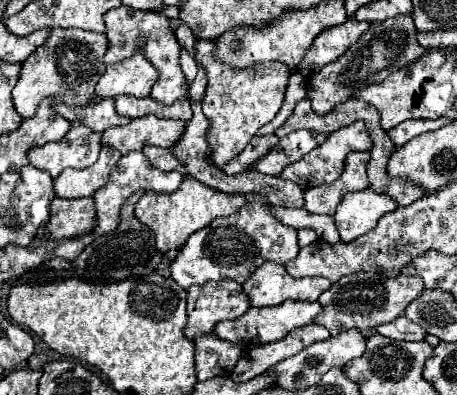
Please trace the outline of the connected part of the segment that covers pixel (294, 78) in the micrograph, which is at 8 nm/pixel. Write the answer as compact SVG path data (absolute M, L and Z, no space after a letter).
M292 72L290 74L290 80L288 80L288 86L286 86L286 94L284 94L284 106L280 108L280 114L276 114L276 118L272 122L268 122L266 126L262 126L258 132L262 134L274 134L286 120L288 116L292 114L294 106L298 100L304 98L304 90L306 90L306 80L300 72Z

